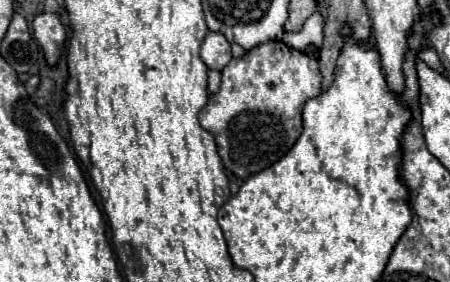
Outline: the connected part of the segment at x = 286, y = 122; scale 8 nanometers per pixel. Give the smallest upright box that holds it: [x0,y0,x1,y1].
[200,40,322,178]

